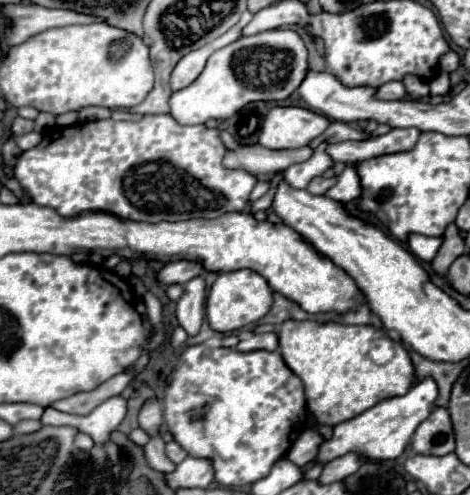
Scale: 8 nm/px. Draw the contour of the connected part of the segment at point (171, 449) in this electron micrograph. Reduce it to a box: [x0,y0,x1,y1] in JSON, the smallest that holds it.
[166,442,188,464]

